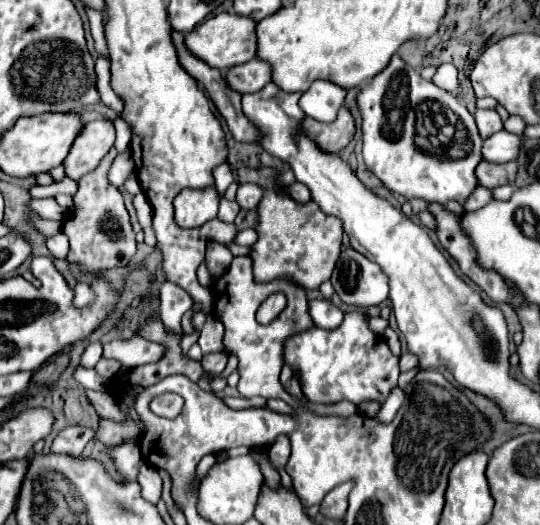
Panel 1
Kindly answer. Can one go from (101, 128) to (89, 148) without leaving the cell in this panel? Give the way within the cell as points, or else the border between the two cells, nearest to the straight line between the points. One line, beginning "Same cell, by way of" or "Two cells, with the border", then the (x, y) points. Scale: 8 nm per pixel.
Same cell, by way of (98, 138)

